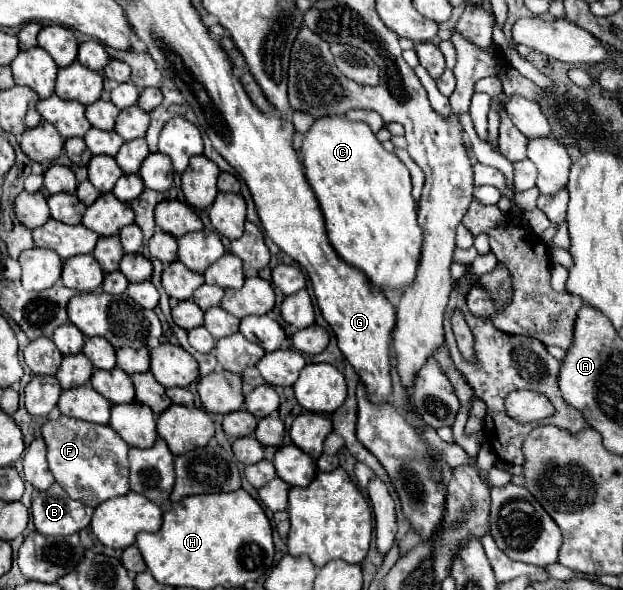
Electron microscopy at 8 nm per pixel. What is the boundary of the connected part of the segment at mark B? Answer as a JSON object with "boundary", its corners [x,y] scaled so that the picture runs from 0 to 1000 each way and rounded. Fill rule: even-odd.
{"boundary":[[[83,820],[51,847],[51,881],[71,908],[109,908],[144,888],[151,861],[112,844],[96,820]]]}

